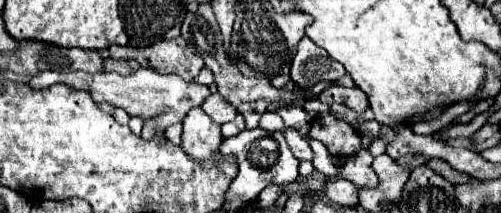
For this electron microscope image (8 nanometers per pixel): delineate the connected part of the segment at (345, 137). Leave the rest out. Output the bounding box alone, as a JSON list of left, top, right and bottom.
[309,115,361,157]

